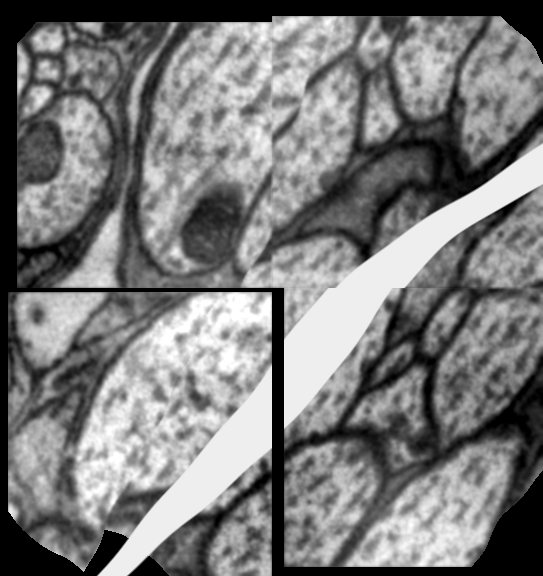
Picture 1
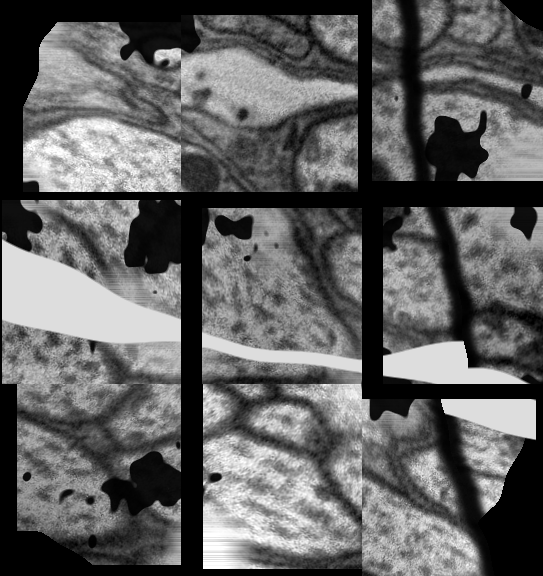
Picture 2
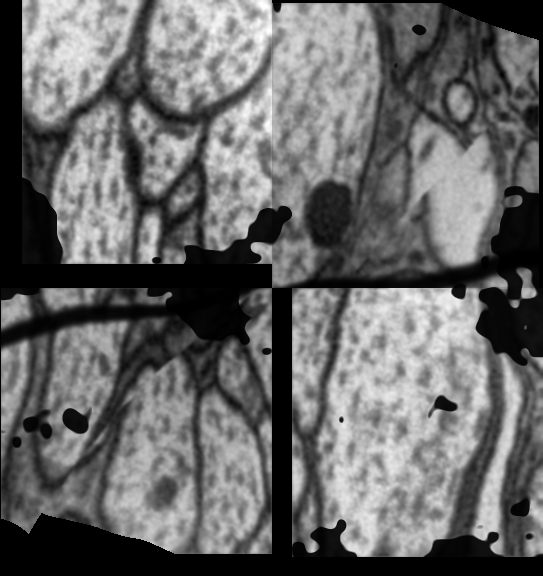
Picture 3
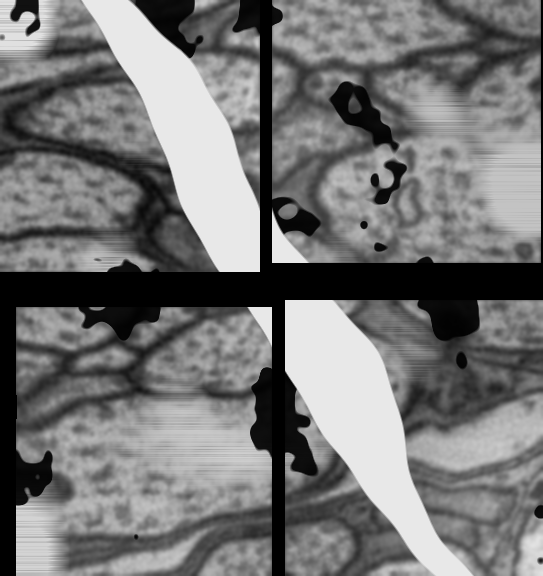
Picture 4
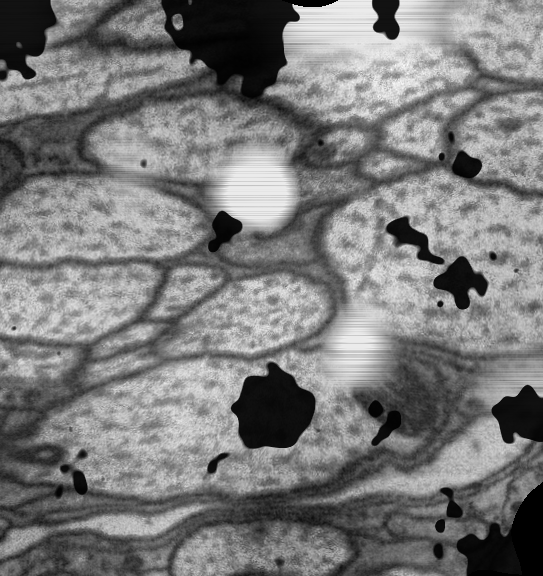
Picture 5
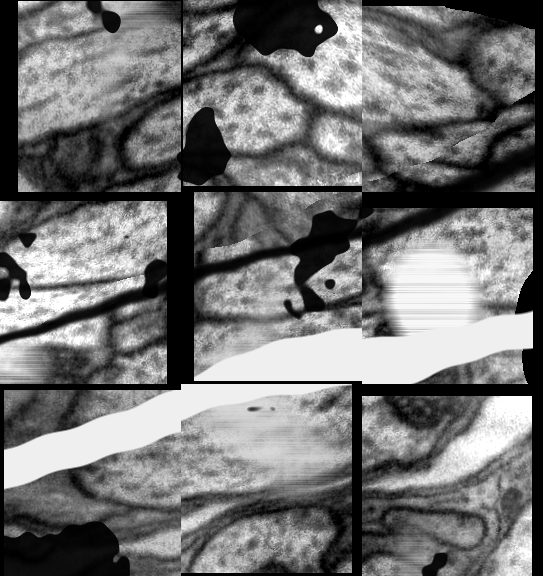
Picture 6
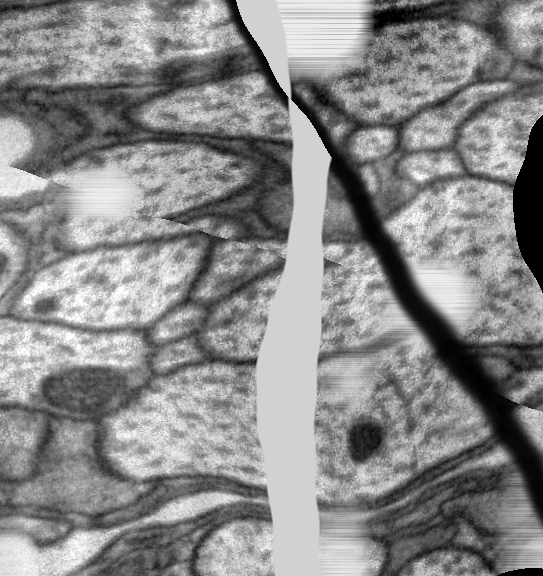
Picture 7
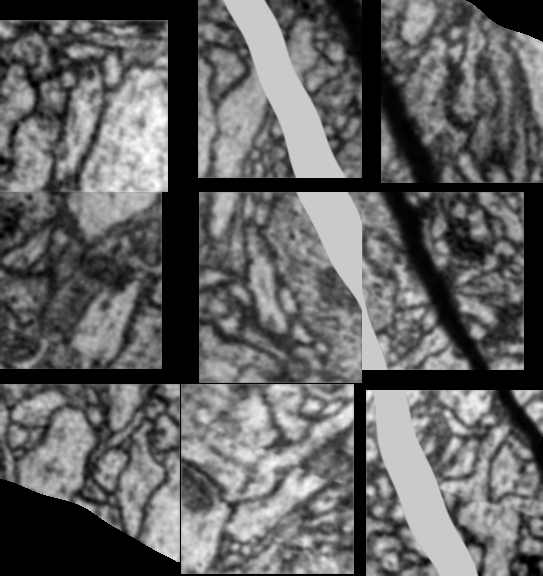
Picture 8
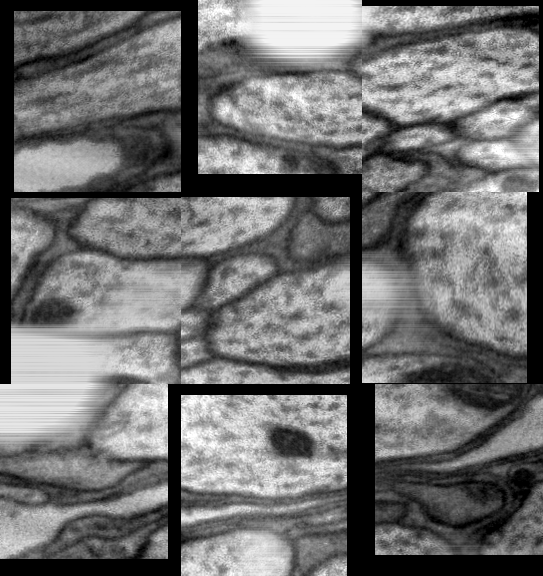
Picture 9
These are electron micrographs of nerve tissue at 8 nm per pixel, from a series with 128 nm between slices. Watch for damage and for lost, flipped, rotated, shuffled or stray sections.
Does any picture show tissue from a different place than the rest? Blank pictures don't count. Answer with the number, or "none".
8

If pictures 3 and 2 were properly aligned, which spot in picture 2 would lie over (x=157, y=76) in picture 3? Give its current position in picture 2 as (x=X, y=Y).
(x=64, y=400)

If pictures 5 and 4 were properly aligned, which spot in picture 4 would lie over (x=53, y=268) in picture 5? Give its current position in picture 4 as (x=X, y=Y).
(x=33, y=235)

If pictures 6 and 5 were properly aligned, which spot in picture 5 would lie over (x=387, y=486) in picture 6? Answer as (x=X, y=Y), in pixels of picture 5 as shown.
(x=387, y=496)

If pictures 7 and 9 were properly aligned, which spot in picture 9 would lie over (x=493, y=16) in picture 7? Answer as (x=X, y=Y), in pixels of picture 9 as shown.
(x=532, y=28)

